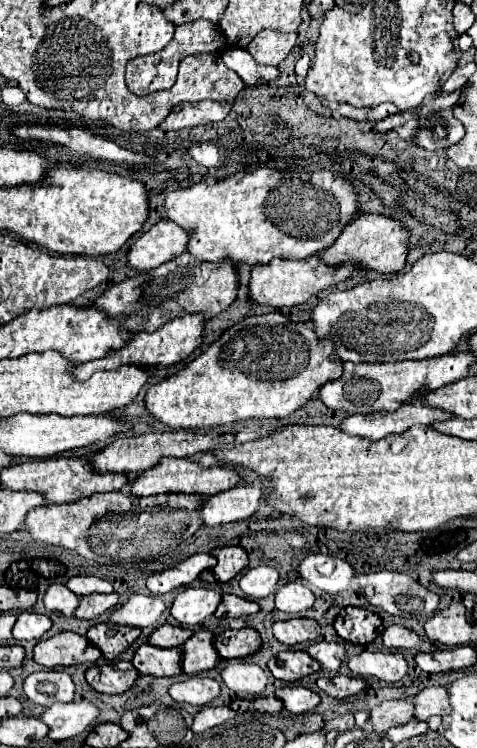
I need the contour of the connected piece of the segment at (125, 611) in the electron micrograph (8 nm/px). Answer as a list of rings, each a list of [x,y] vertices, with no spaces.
[[[130,596],[124,604],[120,604],[112,616],[110,622],[122,624],[122,626],[134,626],[134,628],[146,628],[154,626],[164,612],[164,600],[160,596]]]

